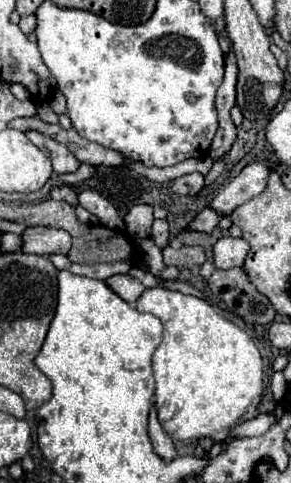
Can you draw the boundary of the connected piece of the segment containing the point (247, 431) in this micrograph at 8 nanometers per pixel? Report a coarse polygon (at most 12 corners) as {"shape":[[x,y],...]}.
{"shape":[[257,415],[231,431],[235,437],[263,435],[273,423],[273,415]]}

